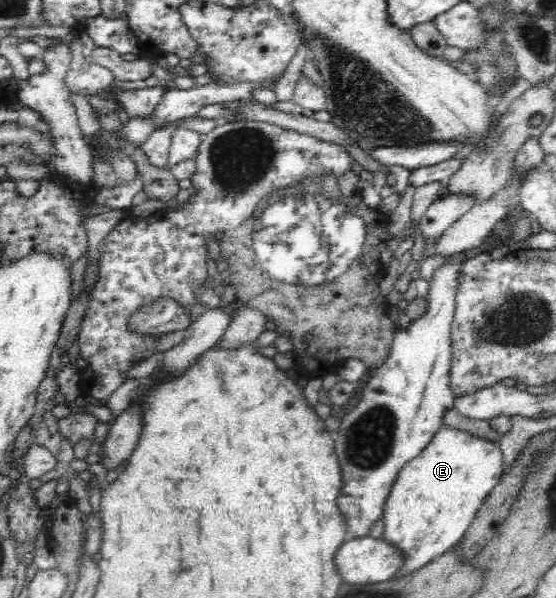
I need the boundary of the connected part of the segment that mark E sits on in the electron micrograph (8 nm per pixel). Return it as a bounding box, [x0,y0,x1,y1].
[382,427,504,582]

